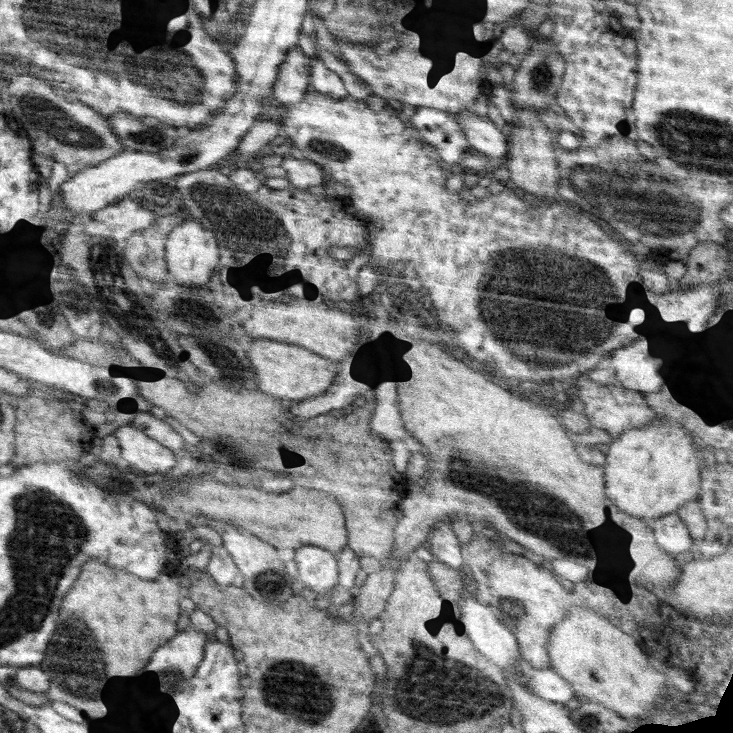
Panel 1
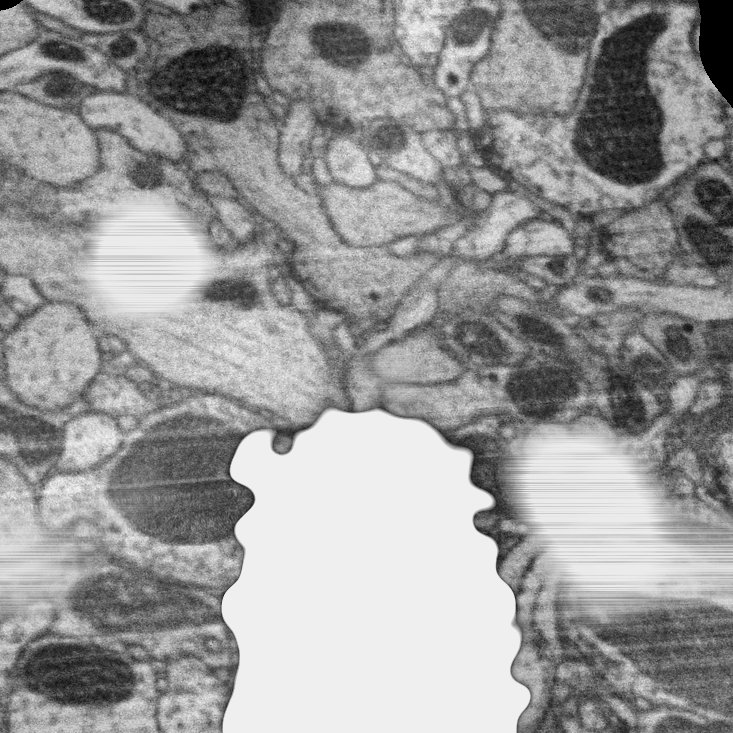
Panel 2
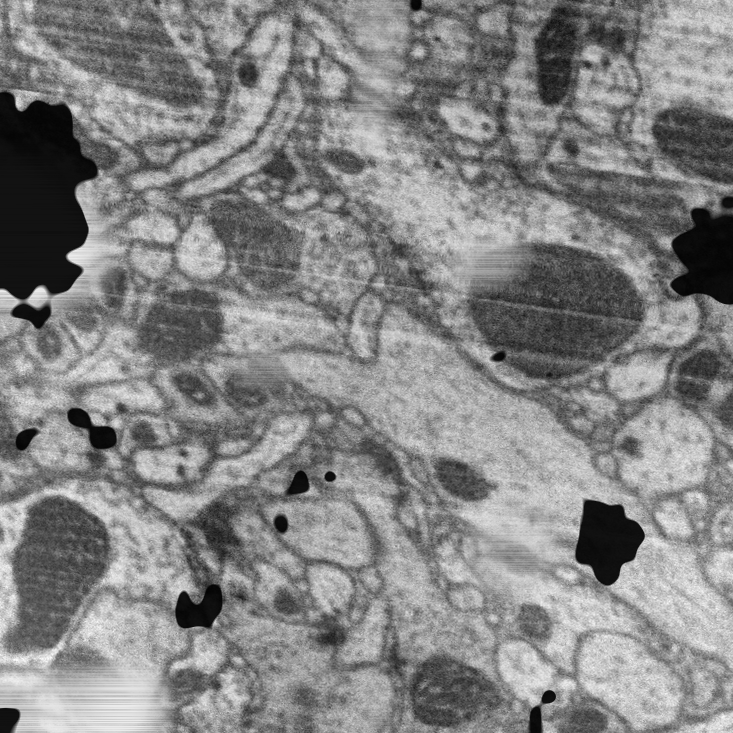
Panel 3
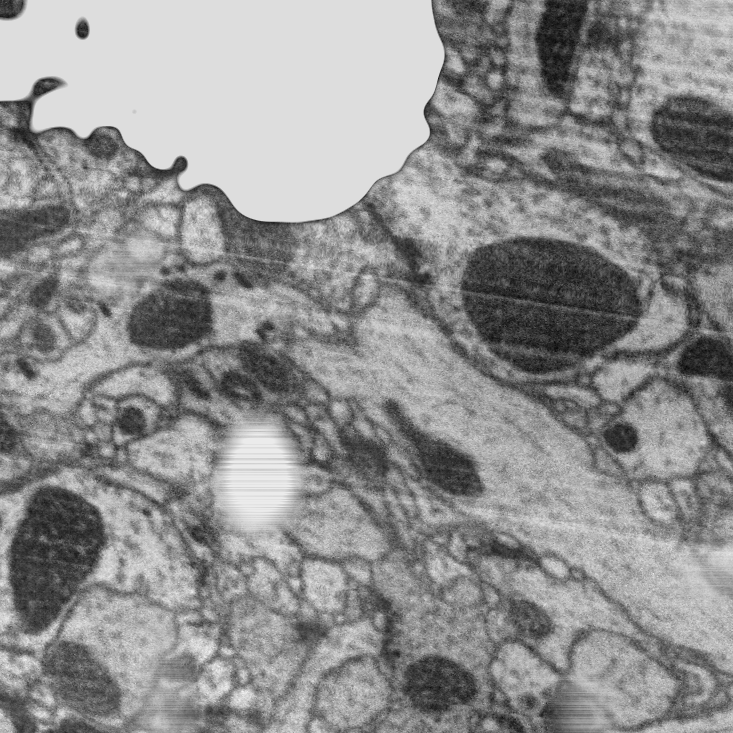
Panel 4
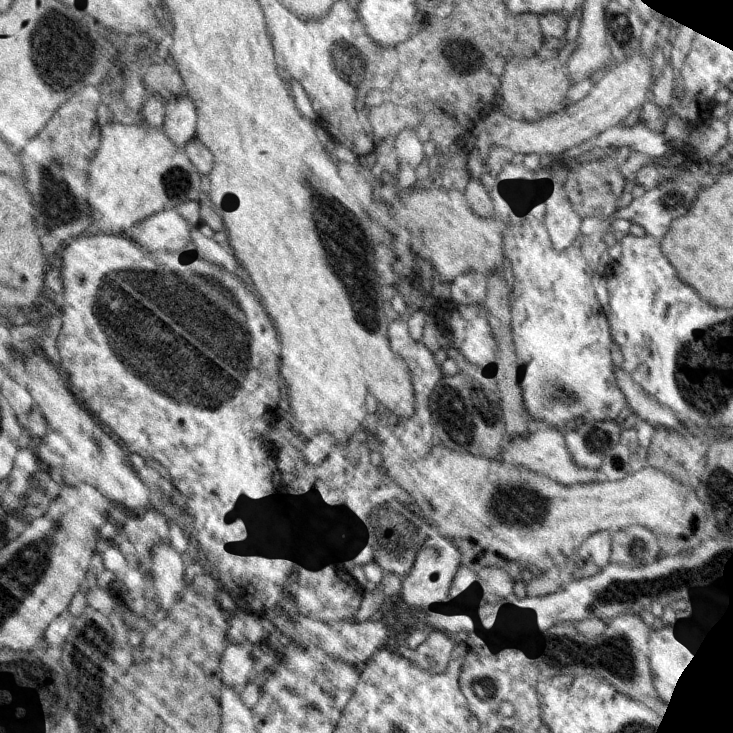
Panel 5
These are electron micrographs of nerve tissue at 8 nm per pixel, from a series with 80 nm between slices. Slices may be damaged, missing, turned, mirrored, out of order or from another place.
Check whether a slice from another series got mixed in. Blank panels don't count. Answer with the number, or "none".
none

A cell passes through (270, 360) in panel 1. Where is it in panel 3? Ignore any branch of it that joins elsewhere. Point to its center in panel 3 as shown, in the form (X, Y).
(508, 467)

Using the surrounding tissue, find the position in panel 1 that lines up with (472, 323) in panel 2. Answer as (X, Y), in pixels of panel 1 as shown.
(238, 390)

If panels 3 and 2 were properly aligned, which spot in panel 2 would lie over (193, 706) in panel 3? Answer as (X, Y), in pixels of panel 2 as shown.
(452, 12)

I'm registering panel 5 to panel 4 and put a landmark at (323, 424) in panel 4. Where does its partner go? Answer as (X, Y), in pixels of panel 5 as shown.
(433, 338)

